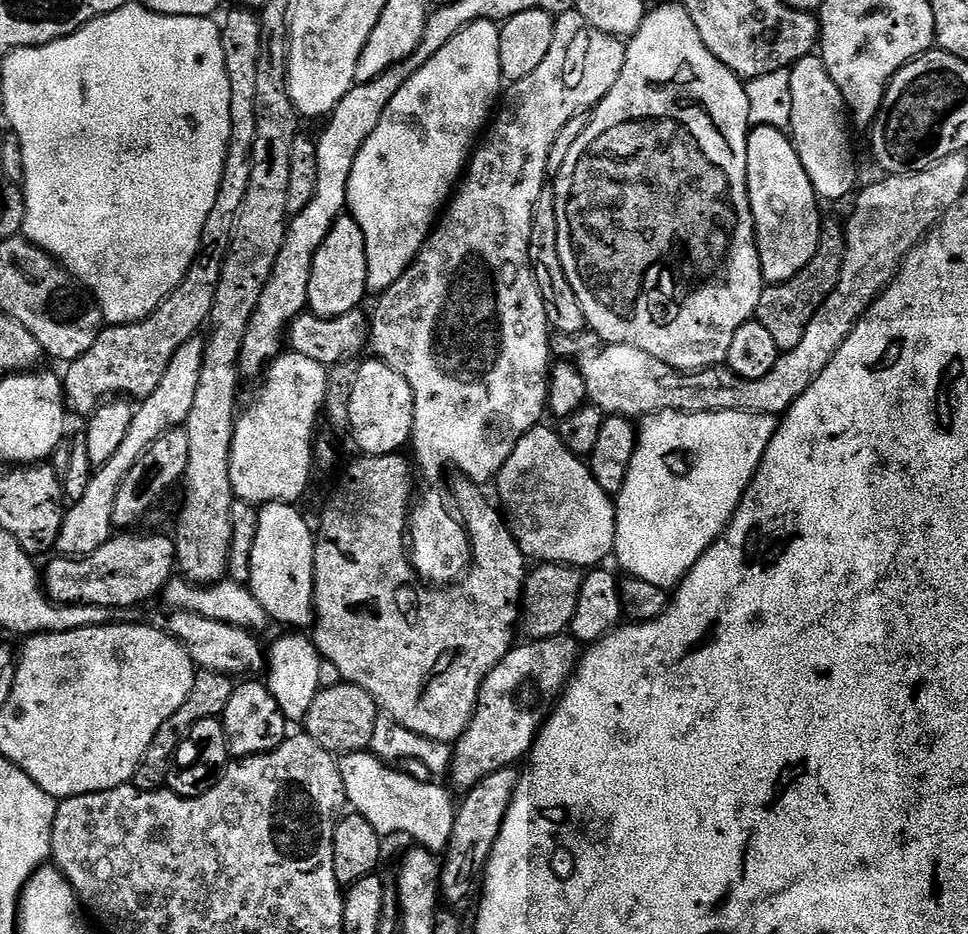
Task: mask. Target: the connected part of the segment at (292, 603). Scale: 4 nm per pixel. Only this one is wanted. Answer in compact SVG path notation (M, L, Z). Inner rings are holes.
M296 504L259 505L258 538L254 538L254 554L250 554L250 578L247 587L252 589L254 598L262 602L269 621L285 624L288 630L308 630L313 627L316 610L316 579L314 578L314 554L316 553L316 536L314 528L304 521Z

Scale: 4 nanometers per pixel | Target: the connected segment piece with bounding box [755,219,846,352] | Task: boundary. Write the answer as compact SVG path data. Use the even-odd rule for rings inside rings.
M825 219L820 225L820 245L810 258L810 262L794 278L790 278L781 284L773 284L765 287L762 298L756 307L755 319L759 320L766 330L770 330L774 342L779 346L781 352L789 352L806 334L806 326L810 318L834 294L834 286L842 278L842 262L846 254L846 242L844 241L845 225L836 220Z

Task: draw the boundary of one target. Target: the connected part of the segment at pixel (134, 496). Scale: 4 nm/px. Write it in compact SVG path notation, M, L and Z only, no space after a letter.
M184 427L172 428L158 437L142 454L134 470L126 474L118 490L118 498L114 498L113 525L117 529L128 530L131 524L138 523L175 484L179 485L183 481L186 458L190 458L190 445Z

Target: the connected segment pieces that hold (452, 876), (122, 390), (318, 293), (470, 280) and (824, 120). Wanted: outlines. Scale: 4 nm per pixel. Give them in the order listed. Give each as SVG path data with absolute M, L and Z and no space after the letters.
M515 767L494 770L494 774L482 778L478 786L463 793L464 801L459 801L452 837L442 856L440 894L447 903L449 900L452 904L460 904L475 888L477 891L494 850L494 842L498 842L498 834L502 834L502 822L506 822L506 814L520 785L521 773L516 771Z
M233 6L222 19L220 37L222 58L226 58L226 78L230 78L230 142L222 182L218 186L218 198L214 198L214 207L206 218L206 226L202 226L198 262L192 265L180 285L145 320L136 324L105 327L98 334L94 346L65 367L68 369L62 372L64 403L69 413L77 412L81 418L91 416L109 398L136 396L137 401L142 401L154 394L178 346L193 339L199 333L196 331L209 323L214 294L222 278L224 257L232 245L238 214L242 210L242 202L246 202L246 189L250 186L254 138L258 134L258 58L262 54L259 15L251 8Z
M345 214L334 222L330 234L326 234L326 242L318 246L318 254L314 254L314 270L310 270L310 290L308 291L308 308L314 315L322 318L334 318L342 314L350 314L361 307L364 296L368 292L368 271L366 270L366 242L362 238L362 230L351 214Z
M573 10L563 12L561 16L555 17L554 42L550 42L550 54L542 58L542 66L534 70L526 78L517 80L507 85L506 91L502 96L502 107L498 115L491 121L486 135L479 141L478 147L473 151L467 165L466 171L451 197L450 203L445 207L438 223L428 234L428 240L422 246L422 250L416 256L416 260L384 292L379 293L376 309L370 312L370 348L373 348L375 355L386 361L406 382L410 382L410 390L414 390L414 426L412 427L412 438L410 441L411 451L416 451L414 464L417 469L424 471L424 476L428 480L436 480L444 472L447 464L453 464L460 471L461 477L467 478L473 484L481 486L495 481L500 475L502 466L510 458L514 446L526 435L531 428L537 427L540 420L546 416L546 405L548 402L548 378L550 375L550 359L552 348L548 345L548 332L550 325L546 318L546 310L542 302L540 287L536 284L536 275L532 273L532 263L528 257L530 250L530 234L532 233L532 219L538 198L546 186L548 176L548 159L550 158L550 146L554 146L554 138L562 134L562 126L570 122L570 118L583 116L589 110L599 104L600 99L608 93L618 82L622 74L624 65L625 41L618 36L611 36L605 32L600 32L596 28L585 27L582 29L580 13Z
M816 54L794 64L790 76L792 112L788 132L799 161L819 199L840 200L850 196L856 188L856 164L850 155L850 126L841 91Z

